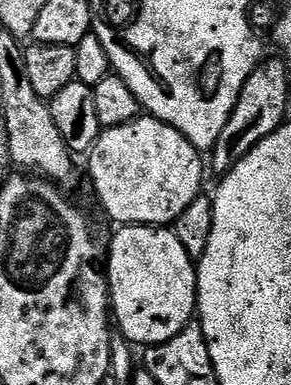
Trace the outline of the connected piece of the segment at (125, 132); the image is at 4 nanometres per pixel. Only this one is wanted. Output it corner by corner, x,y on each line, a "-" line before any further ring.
142,116
110,130
102,129
87,155
93,190
102,208
117,224
162,228
176,222
191,200
202,197
201,181
205,178
205,170
207,174
207,166
201,163
201,158
202,151
196,150
178,130
152,116

